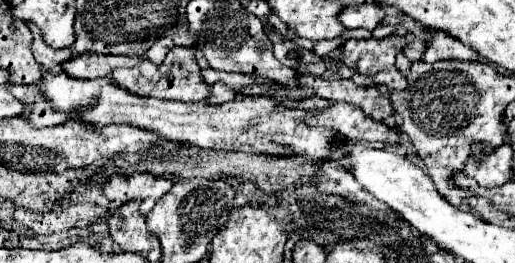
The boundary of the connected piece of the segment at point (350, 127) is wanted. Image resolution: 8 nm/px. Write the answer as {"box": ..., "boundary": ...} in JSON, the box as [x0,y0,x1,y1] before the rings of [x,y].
{"box":[304,103,400,143],"boundary":[[[330,103],[324,109],[310,109],[306,111],[304,123],[308,123],[308,127],[330,127],[334,131],[340,131],[354,143],[356,141],[398,143],[400,139],[400,135],[386,123],[374,121],[364,111],[348,103]]]}

